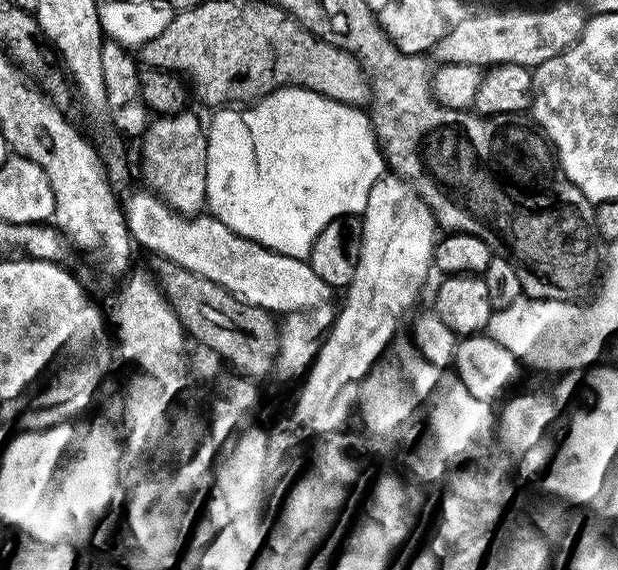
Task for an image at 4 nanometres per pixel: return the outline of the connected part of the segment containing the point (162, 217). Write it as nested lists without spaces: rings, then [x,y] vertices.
[[[134,191],[122,199],[128,231],[137,246],[142,245],[150,253],[209,277],[244,302],[269,313],[306,311],[333,298],[333,288],[314,273],[307,260],[280,254],[244,238],[211,215],[181,215],[153,192],[144,191]]]

